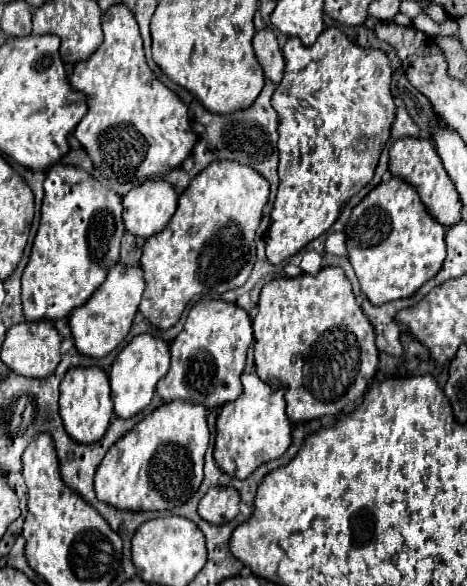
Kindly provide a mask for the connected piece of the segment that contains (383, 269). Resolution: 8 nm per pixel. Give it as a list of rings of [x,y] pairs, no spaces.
[[[402,179],[374,187],[352,211],[346,225],[348,259],[372,305],[410,297],[440,271],[446,259],[446,227],[426,213],[420,195]]]

